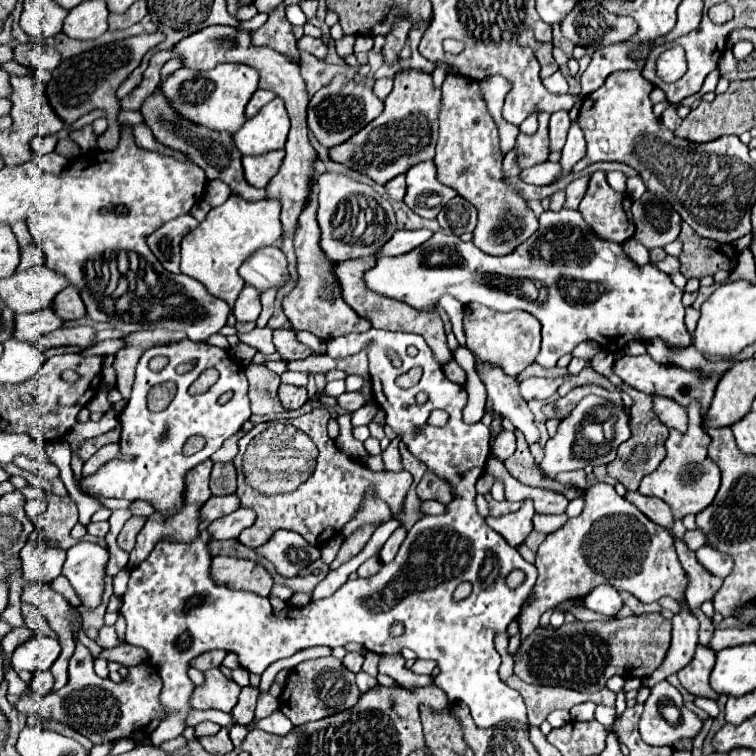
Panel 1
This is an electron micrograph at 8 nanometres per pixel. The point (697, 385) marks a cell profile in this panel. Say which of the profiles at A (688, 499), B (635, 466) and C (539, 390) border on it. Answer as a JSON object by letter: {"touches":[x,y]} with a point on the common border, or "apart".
{"A":{"touches":[699,401]},"B":{"touches":[637,389]},"C":"apart"}

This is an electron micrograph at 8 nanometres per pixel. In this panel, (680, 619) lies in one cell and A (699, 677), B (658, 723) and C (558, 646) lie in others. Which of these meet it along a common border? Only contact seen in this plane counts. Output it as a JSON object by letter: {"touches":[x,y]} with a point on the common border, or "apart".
{"A":{"touches":[690,661]},"B":{"touches":[658,682]},"C":{"touches":[665,654]}}

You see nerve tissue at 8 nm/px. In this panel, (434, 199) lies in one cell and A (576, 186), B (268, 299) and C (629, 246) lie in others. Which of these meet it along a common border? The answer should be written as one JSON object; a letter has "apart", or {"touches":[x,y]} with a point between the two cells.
{"A":"apart","B":"apart","C":"apart"}

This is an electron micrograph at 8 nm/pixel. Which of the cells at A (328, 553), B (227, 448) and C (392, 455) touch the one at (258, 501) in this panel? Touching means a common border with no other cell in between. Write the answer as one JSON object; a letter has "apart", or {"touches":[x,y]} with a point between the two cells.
{"A":{"touches":[329,539]},"B":{"touches":[237,447]},"C":{"touches":[393,471]}}

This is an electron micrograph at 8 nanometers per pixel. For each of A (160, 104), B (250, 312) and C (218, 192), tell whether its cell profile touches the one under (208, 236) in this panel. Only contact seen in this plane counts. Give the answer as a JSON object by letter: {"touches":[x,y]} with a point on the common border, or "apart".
{"A":{"touches":[247,200]},"B":{"touches":[237,296]},"C":{"touches":[222,203]}}

